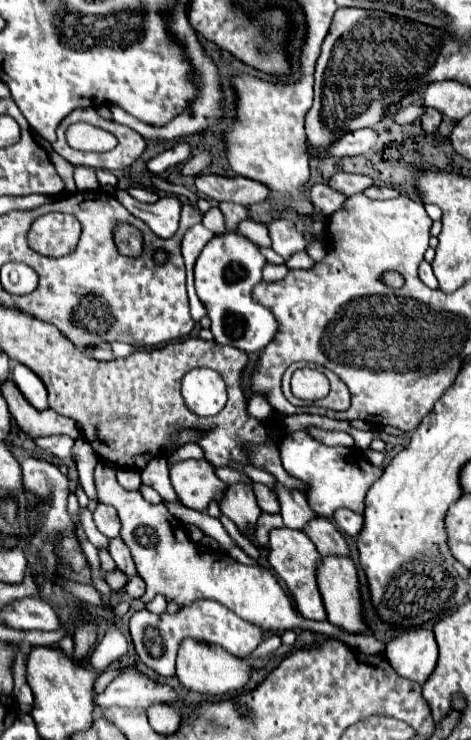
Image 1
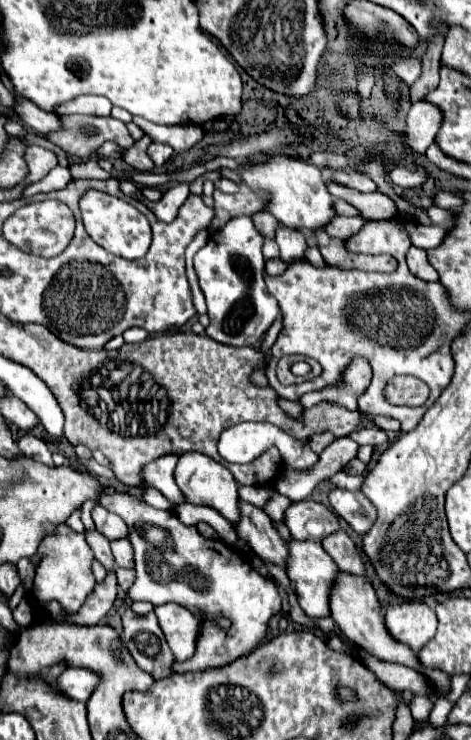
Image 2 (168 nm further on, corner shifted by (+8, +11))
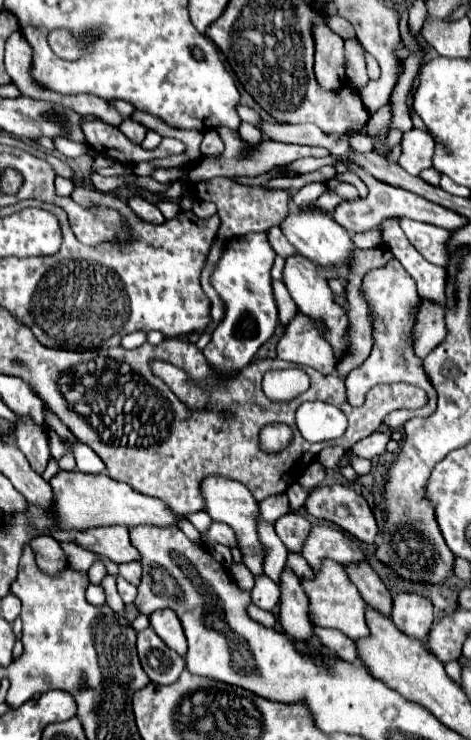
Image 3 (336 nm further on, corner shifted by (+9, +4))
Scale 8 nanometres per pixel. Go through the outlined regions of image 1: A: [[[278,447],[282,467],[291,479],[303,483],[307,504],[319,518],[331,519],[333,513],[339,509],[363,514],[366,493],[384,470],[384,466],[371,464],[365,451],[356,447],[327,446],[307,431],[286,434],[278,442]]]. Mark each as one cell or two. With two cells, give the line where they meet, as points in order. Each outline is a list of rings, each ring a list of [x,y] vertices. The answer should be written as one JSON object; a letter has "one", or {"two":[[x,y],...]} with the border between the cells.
{"A":"one"}

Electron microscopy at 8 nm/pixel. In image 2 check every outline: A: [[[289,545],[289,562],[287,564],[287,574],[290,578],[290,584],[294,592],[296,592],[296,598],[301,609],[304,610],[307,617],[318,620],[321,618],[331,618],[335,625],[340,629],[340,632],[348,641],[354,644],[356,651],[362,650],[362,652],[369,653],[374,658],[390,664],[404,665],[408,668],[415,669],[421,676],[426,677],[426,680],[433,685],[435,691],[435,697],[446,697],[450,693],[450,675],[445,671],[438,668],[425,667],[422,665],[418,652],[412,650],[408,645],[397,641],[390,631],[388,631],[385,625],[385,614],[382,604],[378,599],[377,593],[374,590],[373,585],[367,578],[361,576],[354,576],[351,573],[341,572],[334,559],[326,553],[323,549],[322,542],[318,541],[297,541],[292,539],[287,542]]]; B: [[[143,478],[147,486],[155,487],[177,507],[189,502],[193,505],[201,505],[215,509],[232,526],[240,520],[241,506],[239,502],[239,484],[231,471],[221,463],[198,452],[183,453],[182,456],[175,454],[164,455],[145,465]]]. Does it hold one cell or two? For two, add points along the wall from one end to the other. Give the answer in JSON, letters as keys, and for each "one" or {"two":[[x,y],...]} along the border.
{"A":{"two":[[340,571],[330,591],[329,609],[331,617]]},"B":{"two":[[179,456],[173,470],[173,476],[175,483],[187,501]]}}

